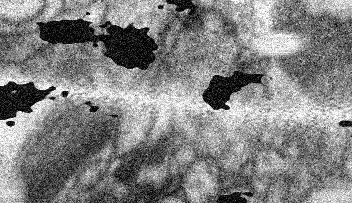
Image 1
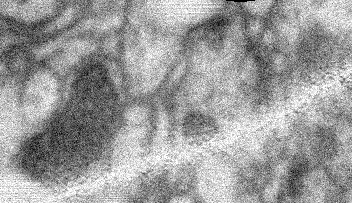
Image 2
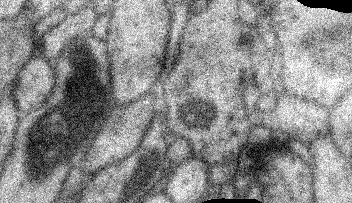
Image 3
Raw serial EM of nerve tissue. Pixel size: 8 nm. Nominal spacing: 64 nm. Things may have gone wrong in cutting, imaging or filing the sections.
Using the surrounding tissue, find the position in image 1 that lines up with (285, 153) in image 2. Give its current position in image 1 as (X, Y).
(270, 147)

